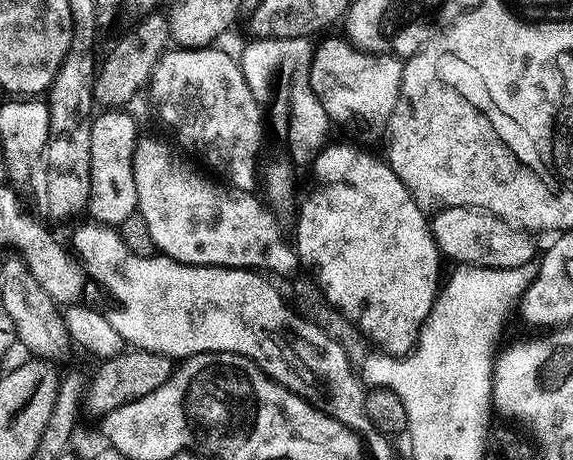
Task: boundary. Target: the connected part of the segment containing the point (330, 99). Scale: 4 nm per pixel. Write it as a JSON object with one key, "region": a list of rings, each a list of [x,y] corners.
{"region":[[[325,37],[321,46],[317,45],[312,52],[312,62],[307,66],[306,73],[318,100],[326,108],[329,119],[340,126],[357,126],[360,130],[380,130],[387,127],[390,116],[400,98],[400,85],[404,62],[395,54],[369,54],[352,45],[347,37]]]}

